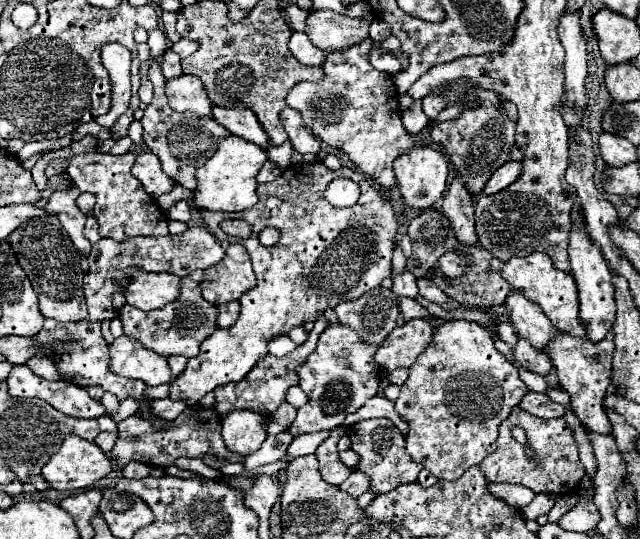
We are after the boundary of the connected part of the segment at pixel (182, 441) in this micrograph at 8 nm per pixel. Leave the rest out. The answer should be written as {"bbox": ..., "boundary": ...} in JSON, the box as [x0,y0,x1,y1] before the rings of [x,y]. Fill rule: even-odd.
{"bbox":[112,403,244,469],"boundary":[[[214,403],[210,407],[188,405],[176,421],[166,423],[164,427],[156,427],[150,421],[132,415],[118,425],[120,435],[112,449],[112,459],[118,465],[118,469],[124,469],[128,461],[138,461],[152,467],[170,467],[178,457],[206,457],[206,455],[214,455],[232,463],[236,461],[244,463],[244,457],[226,449],[220,431],[222,431],[222,423],[218,411],[214,409]]]}

